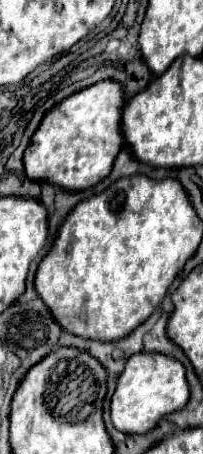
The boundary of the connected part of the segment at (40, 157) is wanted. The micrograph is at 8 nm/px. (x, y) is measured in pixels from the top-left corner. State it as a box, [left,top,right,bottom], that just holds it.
[25,80,123,190]

